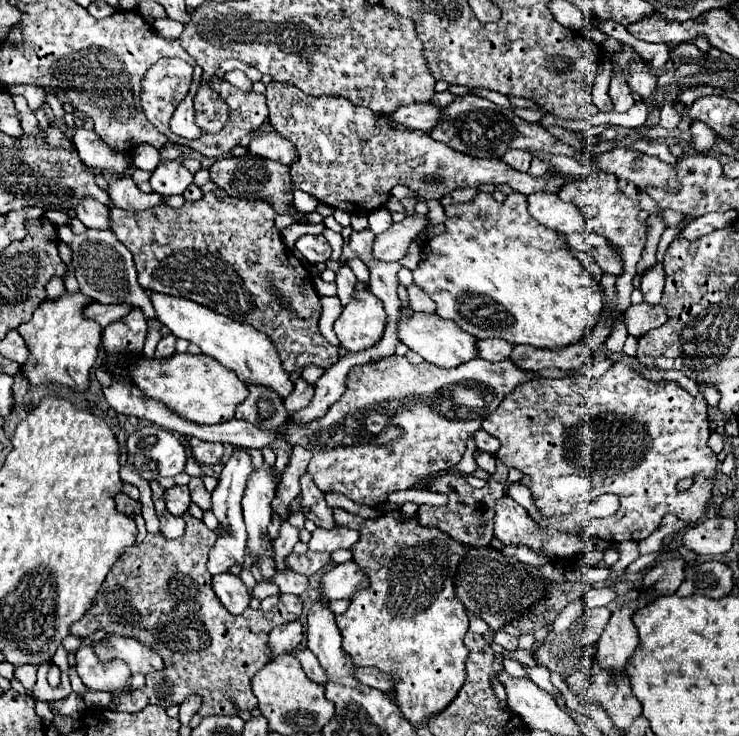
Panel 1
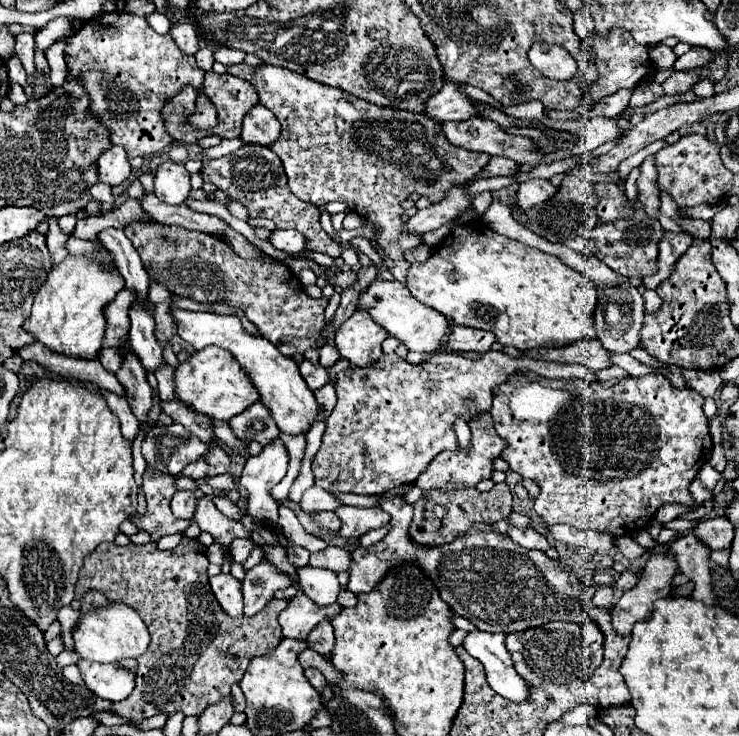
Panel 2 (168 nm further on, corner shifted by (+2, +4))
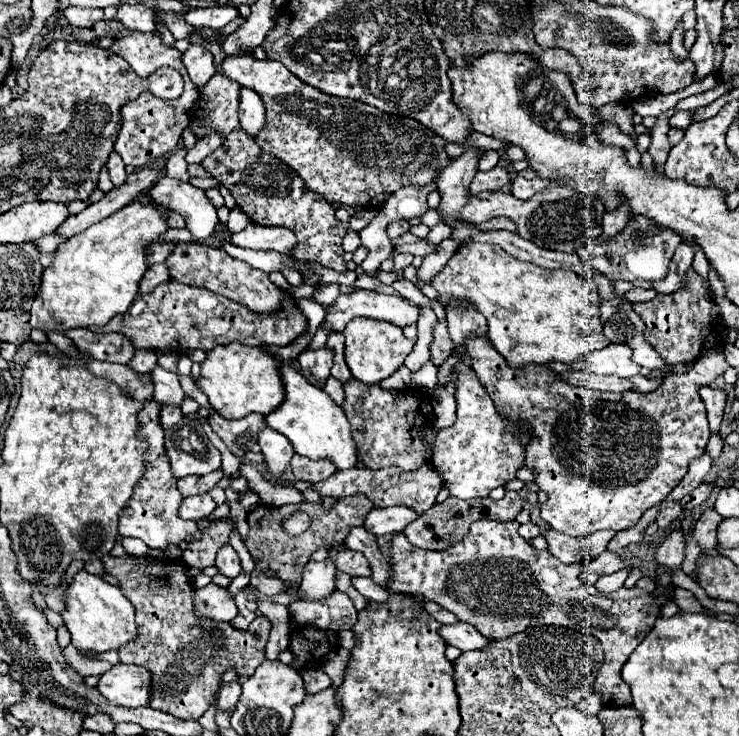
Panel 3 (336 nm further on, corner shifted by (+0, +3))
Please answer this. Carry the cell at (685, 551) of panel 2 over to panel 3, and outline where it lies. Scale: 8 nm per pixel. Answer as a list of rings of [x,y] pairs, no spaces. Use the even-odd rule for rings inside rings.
[[[713,507],[705,509],[701,513],[701,517],[695,521],[691,533],[693,533],[693,537],[697,539],[697,543],[703,551],[717,547],[717,527],[719,527],[721,521],[723,521],[723,517]]]

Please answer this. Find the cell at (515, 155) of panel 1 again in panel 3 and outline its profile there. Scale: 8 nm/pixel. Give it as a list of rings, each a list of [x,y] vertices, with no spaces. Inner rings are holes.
[[[495,167],[495,169],[489,169],[489,171],[477,171],[477,175],[473,177],[473,181],[469,185],[469,193],[477,195],[477,193],[483,193],[483,191],[495,191],[495,189],[501,189],[503,185],[507,185],[507,183],[509,183],[509,171],[507,169]]]

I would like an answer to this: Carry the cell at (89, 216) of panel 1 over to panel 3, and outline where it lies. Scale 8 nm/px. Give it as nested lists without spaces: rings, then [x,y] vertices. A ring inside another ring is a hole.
[[[155,367],[151,371],[153,375],[153,385],[155,385],[155,393],[153,393],[153,401],[159,403],[161,407],[165,405],[173,405],[173,407],[181,407],[185,393],[179,385],[179,377],[175,373],[169,373],[161,367]]]

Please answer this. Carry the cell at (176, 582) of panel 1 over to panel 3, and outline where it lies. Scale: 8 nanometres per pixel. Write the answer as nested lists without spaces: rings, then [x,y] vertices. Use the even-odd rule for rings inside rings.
[[[105,555],[101,561],[103,561],[103,565],[105,565],[105,569],[111,573],[111,575],[115,575],[119,581],[121,581],[121,591],[123,591],[123,595],[133,603],[133,607],[135,607],[135,615],[137,615],[137,619],[135,619],[135,623],[139,625],[139,635],[137,635],[137,639],[133,639],[131,643],[127,643],[127,647],[121,647],[119,649],[119,657],[121,657],[121,661],[123,663],[133,663],[133,665],[141,665],[141,667],[147,667],[149,671],[151,671],[151,675],[153,675],[153,687],[151,687],[151,707],[153,709],[159,709],[159,711],[163,711],[163,713],[169,713],[169,715],[173,715],[173,717],[177,717],[177,719],[199,719],[207,709],[209,709],[209,703],[211,703],[211,699],[213,699],[213,693],[221,687],[221,675],[229,669],[229,667],[235,667],[235,671],[239,673],[239,675],[251,675],[263,661],[265,661],[265,645],[267,645],[267,639],[269,639],[269,631],[271,631],[271,623],[261,615],[261,617],[257,617],[251,625],[249,625],[249,629],[247,631],[237,631],[237,629],[233,629],[229,623],[217,623],[217,621],[211,621],[211,619],[197,619],[195,615],[193,615],[193,605],[191,605],[191,597],[193,597],[193,585],[191,585],[191,579],[187,577],[187,567],[183,565],[183,563],[159,563],[159,561],[155,561],[155,563],[147,563],[145,561],[147,557],[125,557],[125,559],[115,559],[115,557],[111,557],[111,555]]]

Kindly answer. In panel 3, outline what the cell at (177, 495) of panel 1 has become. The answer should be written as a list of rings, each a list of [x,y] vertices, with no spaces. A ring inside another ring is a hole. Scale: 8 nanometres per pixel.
[[[209,493],[203,495],[195,495],[195,497],[185,497],[179,509],[179,517],[181,519],[191,519],[191,521],[199,521],[203,517],[209,517],[215,511],[215,501],[211,499]]]

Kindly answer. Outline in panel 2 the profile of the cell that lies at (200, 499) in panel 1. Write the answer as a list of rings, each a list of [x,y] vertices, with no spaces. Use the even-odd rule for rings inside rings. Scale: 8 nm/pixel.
[[[209,496],[197,498],[195,518],[201,530],[209,532],[219,544],[225,546],[225,554],[233,538],[249,538],[249,532],[243,528],[243,524],[221,514]]]

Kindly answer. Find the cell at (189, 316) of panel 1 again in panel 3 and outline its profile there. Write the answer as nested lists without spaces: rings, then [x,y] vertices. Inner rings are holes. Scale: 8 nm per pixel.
[[[307,329],[307,335],[303,335],[303,339],[295,339],[287,347],[269,347],[269,351],[281,361],[281,375],[283,375],[283,383],[285,383],[285,401],[281,403],[279,409],[269,413],[265,421],[271,429],[283,433],[291,441],[297,455],[309,457],[313,461],[327,459],[327,461],[335,463],[335,467],[339,471],[351,469],[351,467],[363,467],[363,463],[359,463],[357,447],[351,437],[351,425],[349,425],[343,409],[337,407],[335,401],[323,389],[317,389],[311,383],[307,383],[307,379],[301,373],[297,373],[291,365],[291,359],[295,359],[303,349],[307,349],[311,345],[313,335],[315,335],[315,331]]]

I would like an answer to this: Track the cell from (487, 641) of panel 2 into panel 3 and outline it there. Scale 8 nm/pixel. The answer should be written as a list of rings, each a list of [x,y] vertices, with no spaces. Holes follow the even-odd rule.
[[[453,623],[453,625],[441,625],[439,635],[443,637],[443,641],[447,645],[459,647],[461,651],[473,651],[473,649],[483,649],[489,639],[485,639],[475,627],[467,625],[467,623]]]

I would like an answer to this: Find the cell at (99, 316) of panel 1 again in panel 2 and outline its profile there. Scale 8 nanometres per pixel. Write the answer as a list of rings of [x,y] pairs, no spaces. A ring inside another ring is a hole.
[[[121,290],[113,302],[109,302],[103,310],[107,328],[105,328],[105,338],[103,338],[103,348],[115,348],[119,346],[129,332],[129,308],[133,302],[135,294],[131,290]]]

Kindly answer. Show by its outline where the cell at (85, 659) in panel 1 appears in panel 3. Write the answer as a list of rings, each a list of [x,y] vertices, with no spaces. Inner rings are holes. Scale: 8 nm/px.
[[[113,665],[101,675],[97,689],[115,705],[143,707],[151,699],[151,671],[139,665]]]

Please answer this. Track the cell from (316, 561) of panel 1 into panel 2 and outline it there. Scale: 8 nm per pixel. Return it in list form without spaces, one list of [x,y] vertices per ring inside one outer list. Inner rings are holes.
[[[327,546],[321,552],[313,552],[309,566],[317,566],[317,568],[329,568],[333,572],[343,572],[349,568],[349,552],[345,548],[339,546]]]

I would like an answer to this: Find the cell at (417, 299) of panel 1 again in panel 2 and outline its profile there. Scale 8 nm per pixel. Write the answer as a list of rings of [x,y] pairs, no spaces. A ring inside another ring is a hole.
[[[243,62],[237,66],[229,66],[227,72],[249,80],[257,88],[259,102],[265,108],[269,108],[281,122],[281,136],[277,142],[271,144],[271,150],[281,158],[285,166],[291,192],[303,202],[309,202],[313,206],[323,206],[331,200],[343,202],[351,212],[367,218],[369,222],[379,224],[383,228],[379,244],[395,260],[397,266],[391,272],[401,284],[407,284],[407,272],[411,268],[403,252],[423,244],[423,238],[405,232],[405,224],[401,220],[403,208],[399,204],[411,192],[419,192],[421,196],[431,198],[431,202],[441,202],[441,198],[445,198],[445,194],[453,186],[461,186],[477,178],[491,160],[489,154],[477,154],[449,144],[445,134],[441,134],[441,124],[423,114],[397,108],[381,108],[377,104],[353,98],[343,90],[319,84],[297,72],[289,72],[285,68],[269,64],[263,64],[261,68],[249,68]]]

